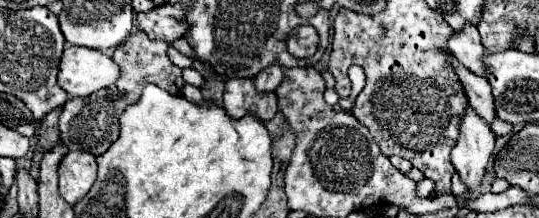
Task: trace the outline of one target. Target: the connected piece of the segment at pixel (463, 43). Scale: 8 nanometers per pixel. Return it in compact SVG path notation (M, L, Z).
M467 23L467 27L463 27L463 31L453 31L447 45L449 45L451 53L465 67L469 67L469 71L483 77L483 61L481 59L487 55L487 49L481 45L479 31L475 25Z

